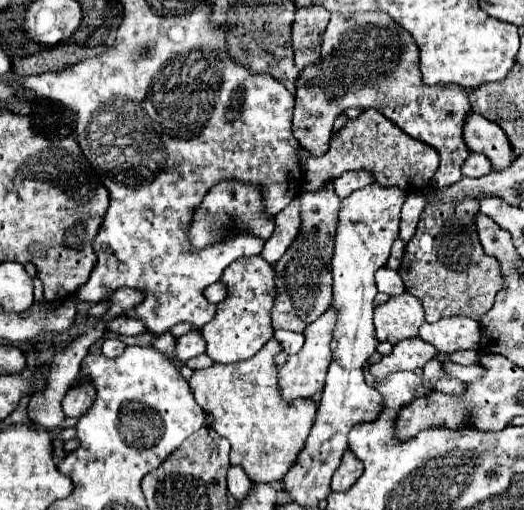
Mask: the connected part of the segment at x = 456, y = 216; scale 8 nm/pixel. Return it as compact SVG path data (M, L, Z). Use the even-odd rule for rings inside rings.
M436 188L426 192L426 198L432 198L432 200L428 200L422 212L416 234L406 244L404 264L398 268L398 272L406 284L406 290L414 294L416 298L420 298L426 310L426 322L436 322L444 316L458 316L458 314L480 320L492 308L494 296L502 288L502 274L500 274L500 264L496 262L496 258L482 252L482 246L478 240L478 232L476 232L476 214L480 212L478 198L464 196L460 202L444 204L444 202L438 202L434 190Z

